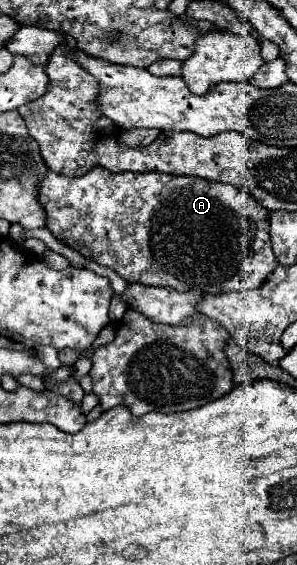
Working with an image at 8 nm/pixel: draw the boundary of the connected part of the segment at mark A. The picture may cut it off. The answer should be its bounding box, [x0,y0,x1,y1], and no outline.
[38,167,278,295]

